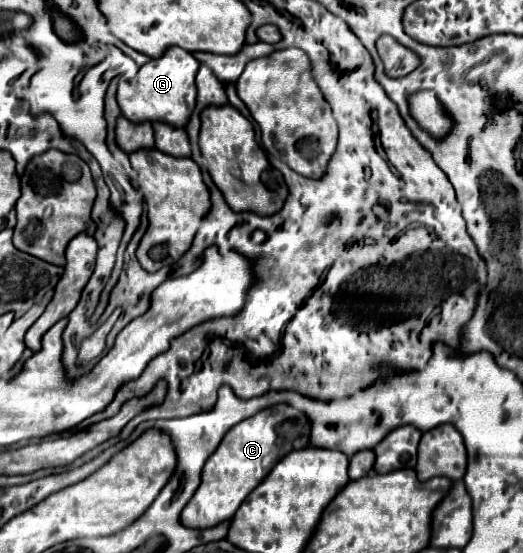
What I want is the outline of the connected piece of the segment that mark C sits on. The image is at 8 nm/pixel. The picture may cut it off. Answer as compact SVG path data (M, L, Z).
M280 403L274 409L262 409L254 417L240 421L224 435L220 447L206 461L202 483L182 511L182 523L192 529L208 529L232 519L250 491L284 455L306 447L310 447L310 421L302 411L286 403Z

